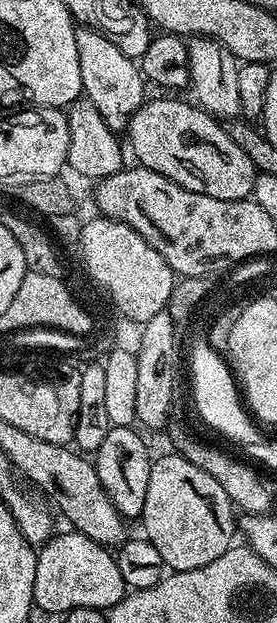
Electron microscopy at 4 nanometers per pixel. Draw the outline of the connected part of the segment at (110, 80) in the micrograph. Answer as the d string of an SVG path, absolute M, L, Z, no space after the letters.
M77 27L77 32L75 33L75 49L79 49L79 73L81 74L81 89L84 98L89 99L91 105L95 105L95 109L99 109L99 113L103 113L103 117L112 131L118 133L124 132L129 126L129 116L134 115L147 99L147 94L145 95L147 80L141 74L140 66L134 60L128 59L109 40L109 36L102 35L99 31L92 31L90 27Z

